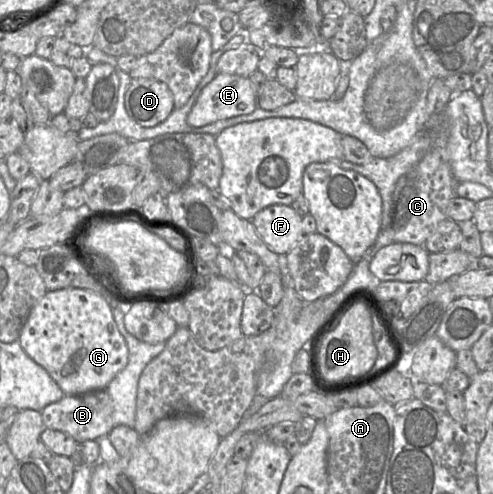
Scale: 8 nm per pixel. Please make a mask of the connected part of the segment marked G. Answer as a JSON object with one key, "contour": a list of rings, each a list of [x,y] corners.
{"contour":[[[62,288],[48,291],[31,309],[18,341],[23,350],[41,365],[65,395],[82,395],[106,389],[112,379],[128,363],[128,348],[114,320],[110,303],[94,291]]]}

